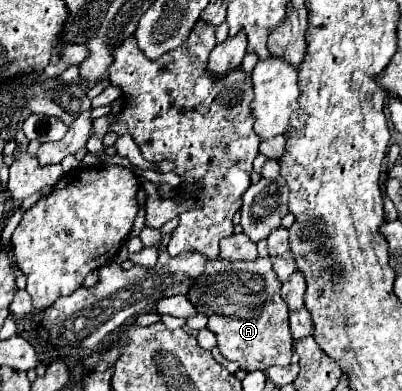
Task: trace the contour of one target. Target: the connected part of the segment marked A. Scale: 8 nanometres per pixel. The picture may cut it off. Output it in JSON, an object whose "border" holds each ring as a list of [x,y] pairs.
{"border":[[[268,257],[240,263],[210,259],[204,275],[196,279],[186,297],[208,317],[208,329],[216,333],[220,353],[238,361],[240,369],[266,371],[272,365],[290,365],[294,343],[288,327],[288,305],[280,297],[280,281]]]}

